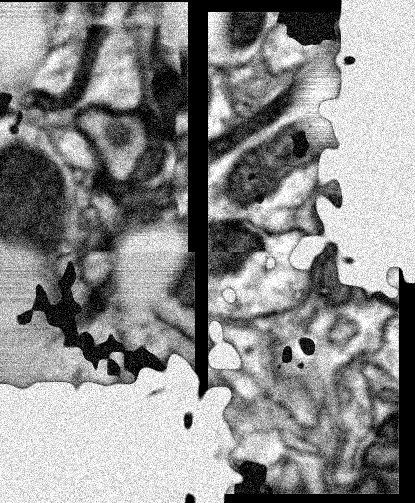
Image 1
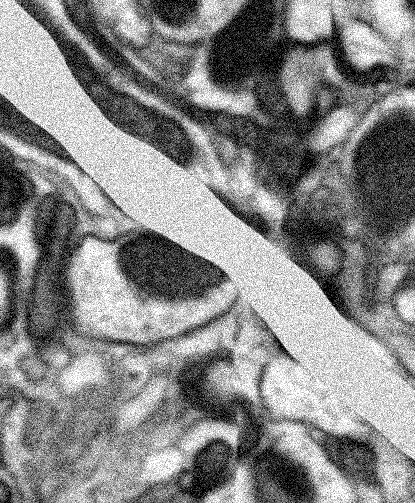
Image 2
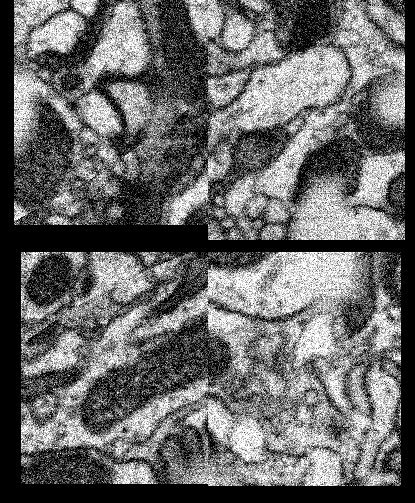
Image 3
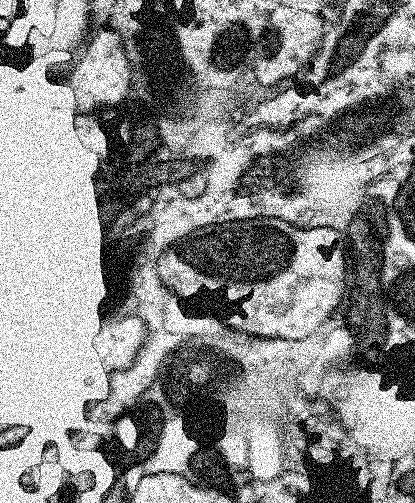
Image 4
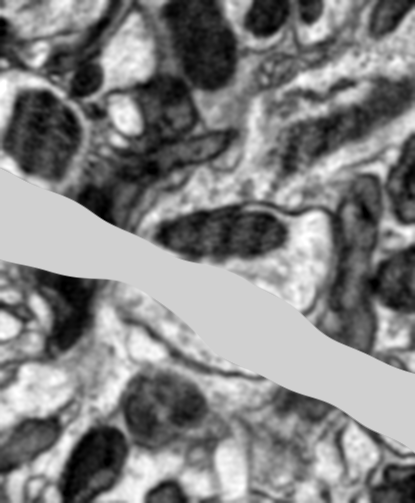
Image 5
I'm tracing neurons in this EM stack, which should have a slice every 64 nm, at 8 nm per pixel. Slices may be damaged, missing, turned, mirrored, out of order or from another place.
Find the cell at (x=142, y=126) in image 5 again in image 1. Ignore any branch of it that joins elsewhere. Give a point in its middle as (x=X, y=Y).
(x=76, y=150)

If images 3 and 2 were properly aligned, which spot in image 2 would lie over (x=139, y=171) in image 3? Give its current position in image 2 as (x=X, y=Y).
(x=323, y=210)

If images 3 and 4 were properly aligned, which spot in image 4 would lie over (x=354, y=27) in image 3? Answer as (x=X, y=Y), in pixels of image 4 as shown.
(x=159, y=294)

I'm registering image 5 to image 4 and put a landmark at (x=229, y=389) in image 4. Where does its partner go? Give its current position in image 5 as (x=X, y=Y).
(x=191, y=424)

